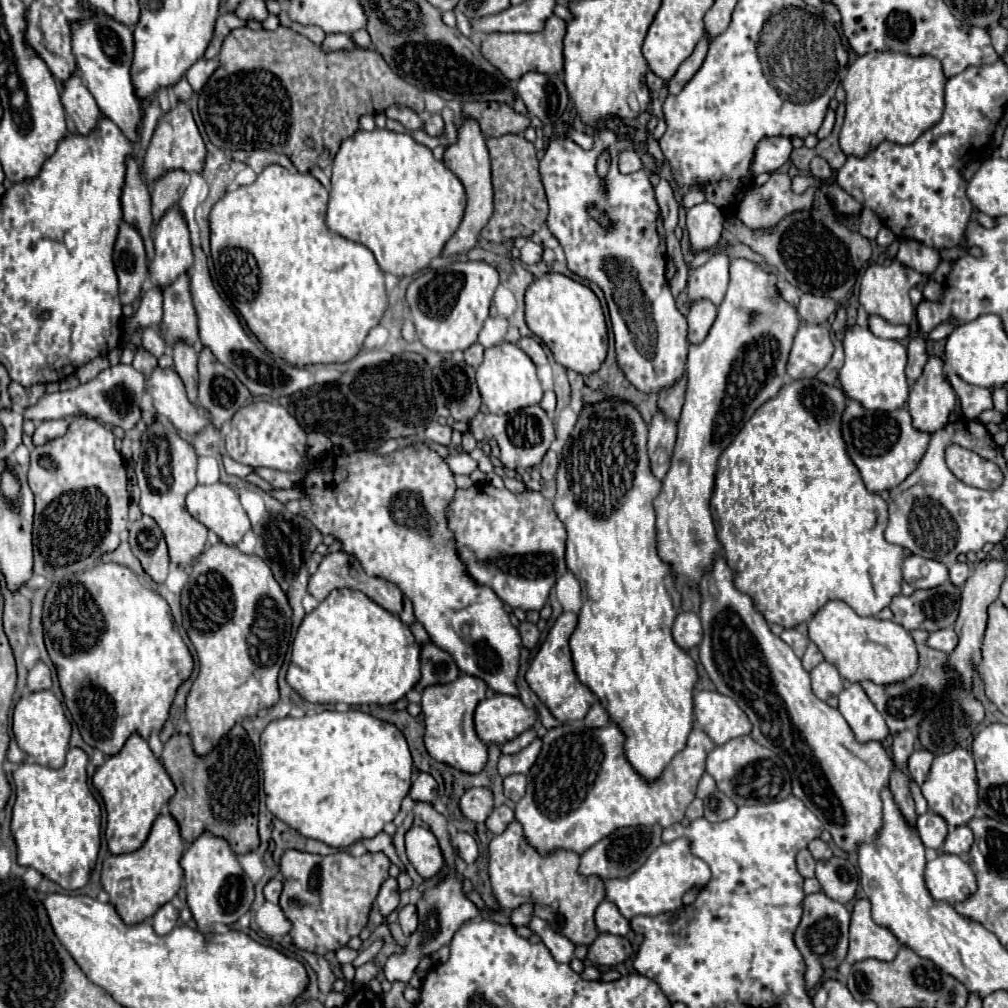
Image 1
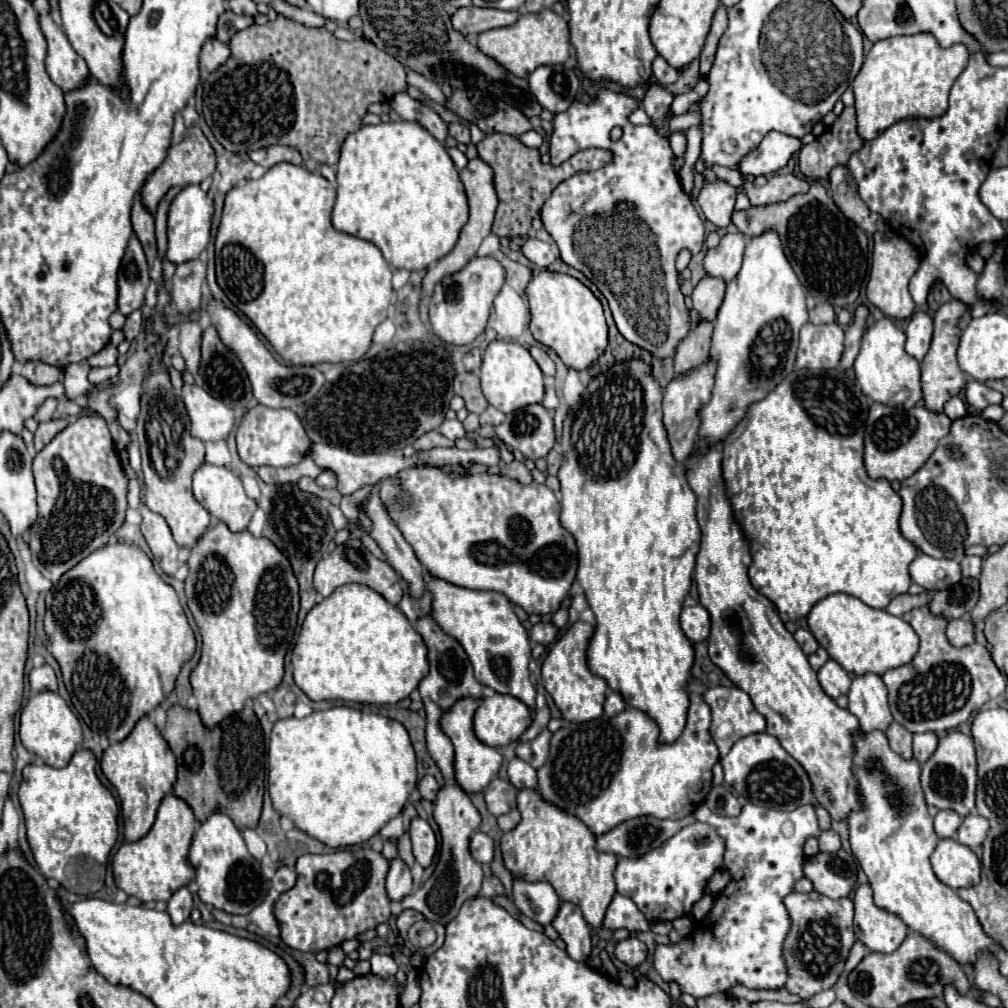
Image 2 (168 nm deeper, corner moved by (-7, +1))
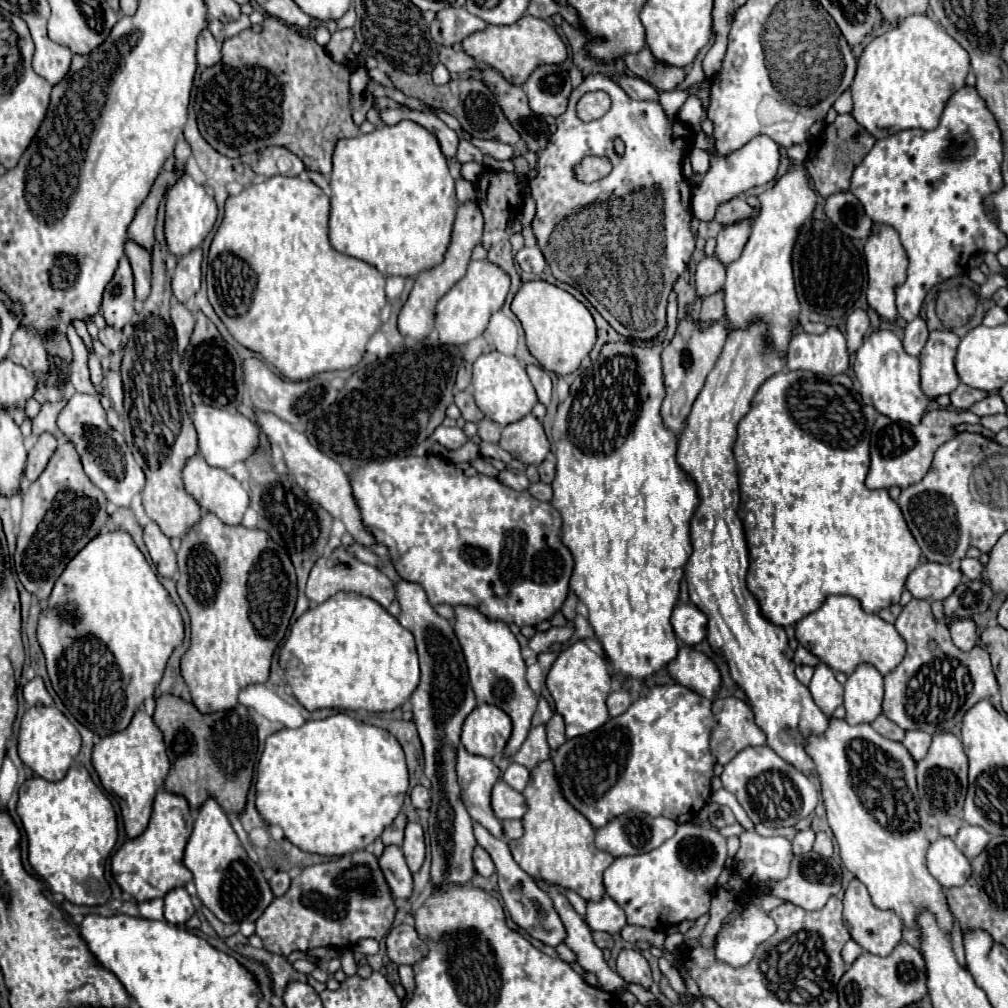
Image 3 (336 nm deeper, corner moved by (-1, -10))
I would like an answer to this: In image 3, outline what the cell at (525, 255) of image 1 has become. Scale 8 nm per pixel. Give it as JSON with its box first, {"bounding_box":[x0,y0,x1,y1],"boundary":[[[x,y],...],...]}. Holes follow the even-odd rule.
{"bounding_box":[515,246,545,274],"boundary":[[[533,246],[533,248],[523,248],[515,254],[515,260],[517,264],[521,266],[523,272],[529,272],[529,274],[541,274],[543,268],[545,268],[545,258],[539,250],[539,246]]]}

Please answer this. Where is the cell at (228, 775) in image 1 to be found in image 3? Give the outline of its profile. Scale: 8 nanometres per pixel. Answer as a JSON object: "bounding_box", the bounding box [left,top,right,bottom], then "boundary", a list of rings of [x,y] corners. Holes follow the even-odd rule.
{"bounding_box":[153,694,257,814],"boundary":[[[165,694],[157,700],[153,720],[165,736],[171,760],[165,790],[183,796],[191,810],[199,810],[207,798],[215,798],[227,814],[241,814],[247,804],[257,760],[257,732],[247,708],[239,704],[231,712],[205,716],[193,704]]]}

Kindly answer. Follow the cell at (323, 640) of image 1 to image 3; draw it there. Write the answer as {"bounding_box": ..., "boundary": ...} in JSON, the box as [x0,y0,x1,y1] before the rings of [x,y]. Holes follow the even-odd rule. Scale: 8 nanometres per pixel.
{"bounding_box":[279,592,419,712],"boundary":[[[339,592],[297,618],[279,664],[293,696],[309,712],[319,708],[389,712],[403,706],[419,684],[413,634],[375,600],[351,592]]]}

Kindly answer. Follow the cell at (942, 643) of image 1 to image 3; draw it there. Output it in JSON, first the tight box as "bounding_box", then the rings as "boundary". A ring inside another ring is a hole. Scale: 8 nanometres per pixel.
{"bounding_box":[949,618,977,652],"boundary":[[[969,618],[953,620],[949,630],[951,630],[951,640],[959,650],[969,652],[977,646],[977,628],[975,628],[973,620],[969,620]]]}

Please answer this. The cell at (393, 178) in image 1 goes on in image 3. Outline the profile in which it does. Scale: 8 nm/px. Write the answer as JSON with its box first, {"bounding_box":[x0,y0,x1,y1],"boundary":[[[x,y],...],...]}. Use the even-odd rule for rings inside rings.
{"bounding_box":[329,120,457,276],"boundary":[[[403,120],[395,126],[381,126],[369,134],[339,140],[331,172],[331,218],[329,240],[337,252],[373,264],[383,276],[417,276],[443,262],[451,242],[457,212],[457,198],[447,160],[435,136],[423,126]]]}

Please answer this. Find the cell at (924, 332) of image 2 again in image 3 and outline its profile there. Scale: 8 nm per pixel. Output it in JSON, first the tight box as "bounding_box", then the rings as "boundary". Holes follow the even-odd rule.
{"bounding_box":[903,318,929,356],"boundary":[[[915,318],[913,322],[909,322],[905,326],[905,334],[903,334],[905,352],[911,356],[919,356],[927,342],[927,334],[929,334],[929,330],[927,330],[923,318]]]}

